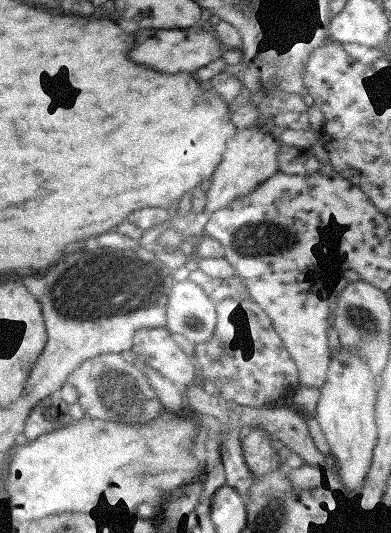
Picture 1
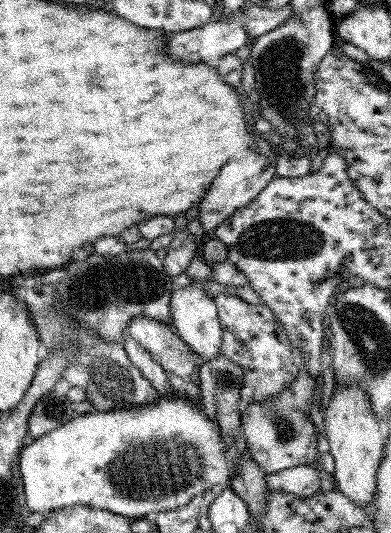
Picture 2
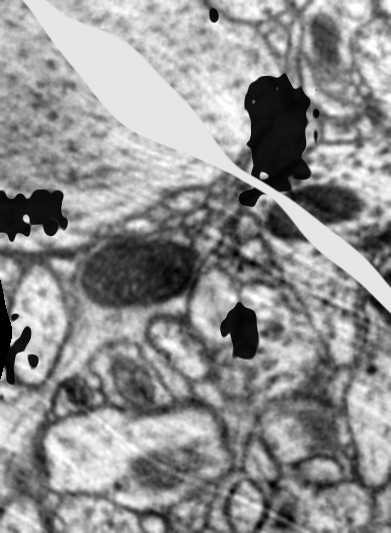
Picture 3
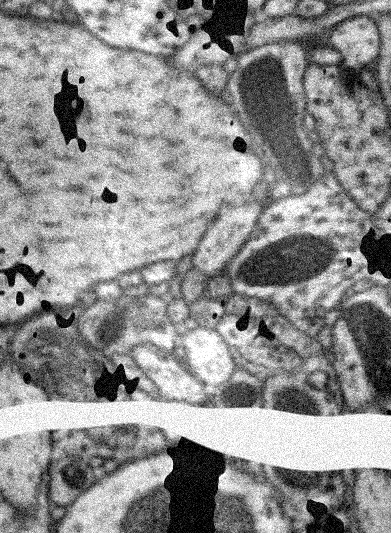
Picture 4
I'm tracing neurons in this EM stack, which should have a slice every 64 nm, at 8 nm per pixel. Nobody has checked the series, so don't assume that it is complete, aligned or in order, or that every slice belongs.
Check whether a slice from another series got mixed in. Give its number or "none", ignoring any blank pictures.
none

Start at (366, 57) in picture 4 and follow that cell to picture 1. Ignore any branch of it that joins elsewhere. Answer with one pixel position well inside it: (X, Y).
(363, 22)

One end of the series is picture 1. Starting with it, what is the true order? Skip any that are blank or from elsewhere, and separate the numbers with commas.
1, 3, 2, 4

